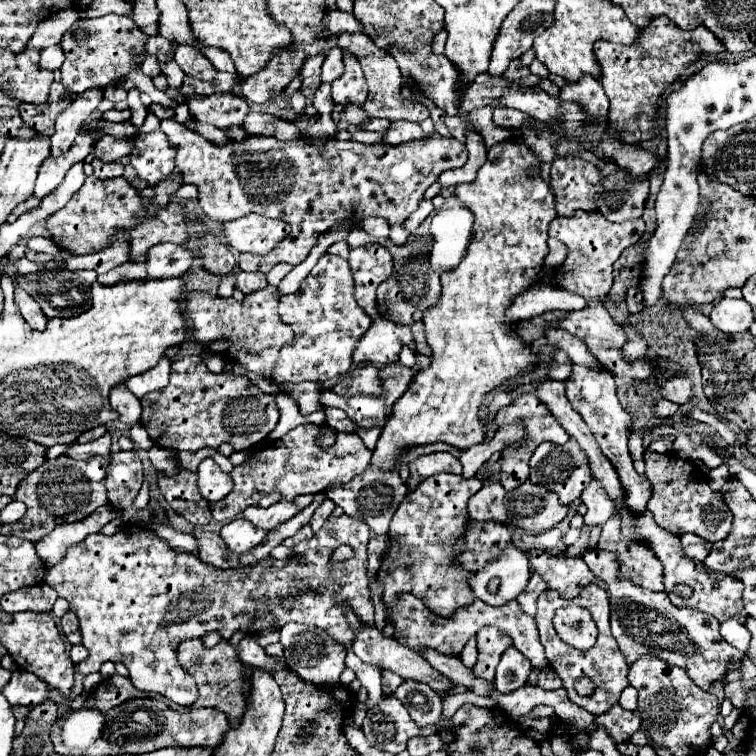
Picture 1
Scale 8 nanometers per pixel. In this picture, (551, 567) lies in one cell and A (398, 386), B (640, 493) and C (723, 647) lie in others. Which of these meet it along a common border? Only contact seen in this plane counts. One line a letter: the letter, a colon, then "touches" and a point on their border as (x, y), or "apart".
A: apart
B: apart
C: touches (589, 568)

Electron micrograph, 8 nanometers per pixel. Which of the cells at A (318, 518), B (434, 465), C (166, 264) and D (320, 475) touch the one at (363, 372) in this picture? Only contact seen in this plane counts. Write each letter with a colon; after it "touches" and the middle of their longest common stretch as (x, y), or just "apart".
A: apart
B: apart
C: apart
D: apart

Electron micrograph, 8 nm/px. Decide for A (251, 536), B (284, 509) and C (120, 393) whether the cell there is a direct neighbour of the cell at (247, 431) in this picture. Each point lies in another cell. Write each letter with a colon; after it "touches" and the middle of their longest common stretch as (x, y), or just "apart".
A: apart
B: apart
C: touches (141, 409)

